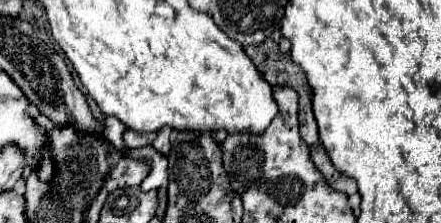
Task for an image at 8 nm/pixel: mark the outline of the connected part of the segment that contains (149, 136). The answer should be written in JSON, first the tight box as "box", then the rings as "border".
{"box":[123,130,157,148],"border":[[[125,130],[123,140],[129,148],[143,148],[149,146],[155,140],[157,132],[135,132],[135,130]]]}

